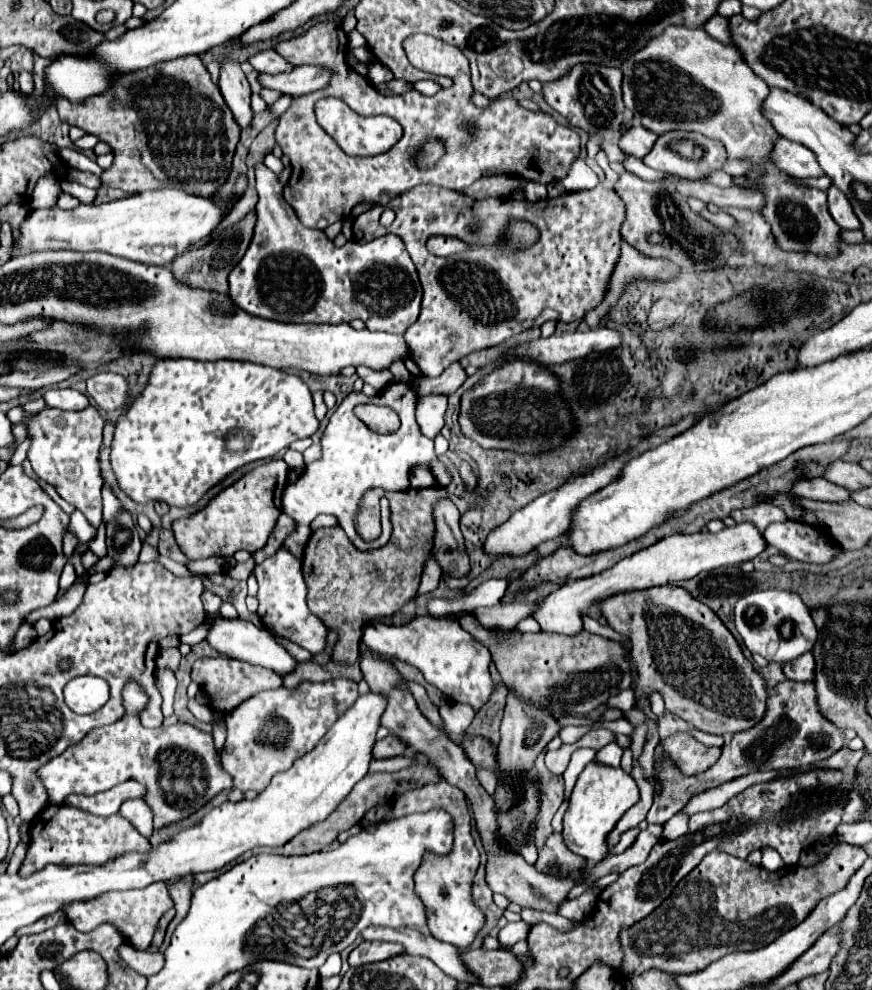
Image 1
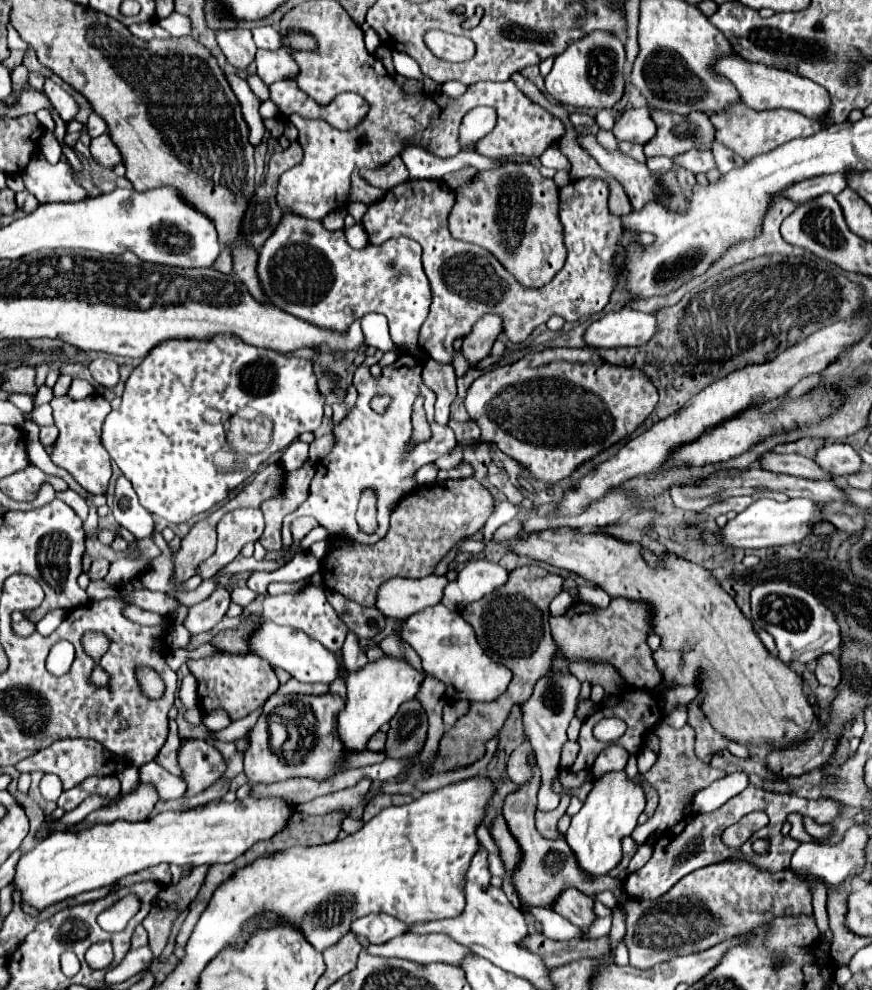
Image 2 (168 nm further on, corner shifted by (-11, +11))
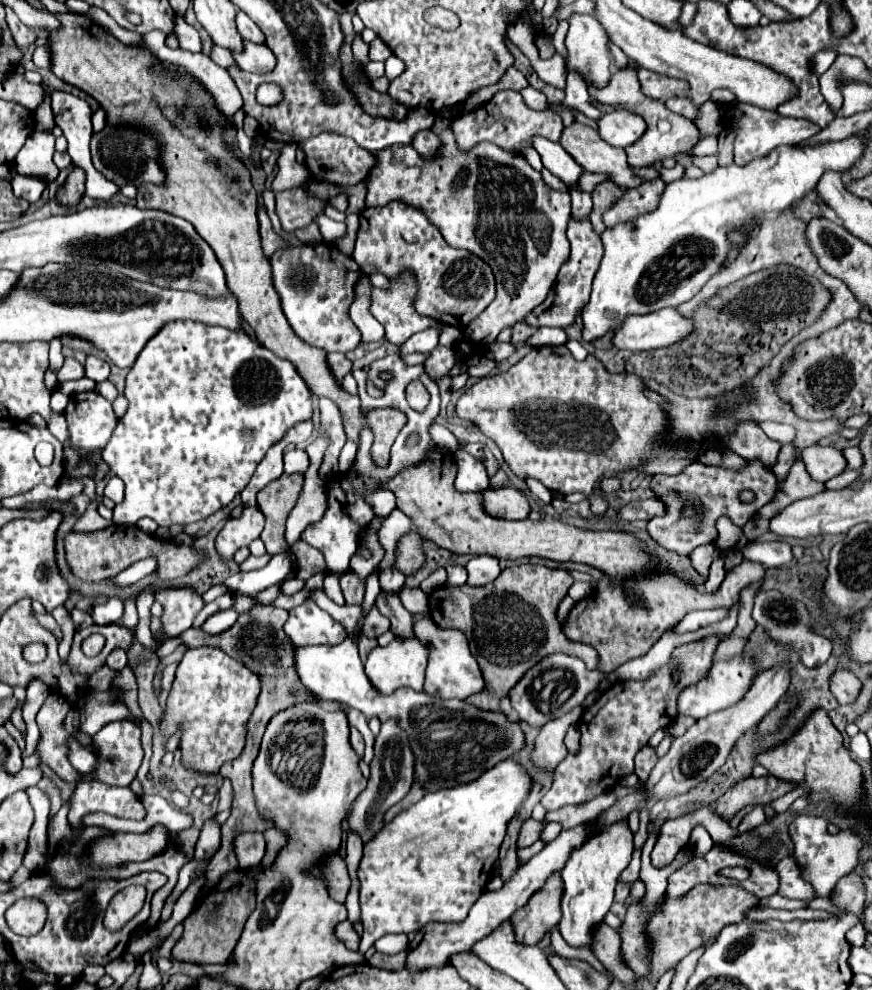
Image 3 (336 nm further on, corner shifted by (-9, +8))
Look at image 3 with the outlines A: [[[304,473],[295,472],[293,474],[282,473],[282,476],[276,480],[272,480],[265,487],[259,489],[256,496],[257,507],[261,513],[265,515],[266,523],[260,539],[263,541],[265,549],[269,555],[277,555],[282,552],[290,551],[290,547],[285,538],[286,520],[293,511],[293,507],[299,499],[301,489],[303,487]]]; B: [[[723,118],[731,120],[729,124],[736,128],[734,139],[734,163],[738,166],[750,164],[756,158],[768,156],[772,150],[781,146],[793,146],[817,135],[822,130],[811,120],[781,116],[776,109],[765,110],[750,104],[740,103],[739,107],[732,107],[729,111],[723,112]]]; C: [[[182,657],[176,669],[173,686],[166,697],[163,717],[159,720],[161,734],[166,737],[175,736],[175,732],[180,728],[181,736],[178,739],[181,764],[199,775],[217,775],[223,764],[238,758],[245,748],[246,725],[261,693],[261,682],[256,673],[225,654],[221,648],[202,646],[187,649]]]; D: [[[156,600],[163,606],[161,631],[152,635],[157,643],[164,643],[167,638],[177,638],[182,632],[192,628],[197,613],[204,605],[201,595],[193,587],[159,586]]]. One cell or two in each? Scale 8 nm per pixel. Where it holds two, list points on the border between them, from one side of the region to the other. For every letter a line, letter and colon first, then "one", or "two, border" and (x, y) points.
A: one
B: one
C: one
D: one

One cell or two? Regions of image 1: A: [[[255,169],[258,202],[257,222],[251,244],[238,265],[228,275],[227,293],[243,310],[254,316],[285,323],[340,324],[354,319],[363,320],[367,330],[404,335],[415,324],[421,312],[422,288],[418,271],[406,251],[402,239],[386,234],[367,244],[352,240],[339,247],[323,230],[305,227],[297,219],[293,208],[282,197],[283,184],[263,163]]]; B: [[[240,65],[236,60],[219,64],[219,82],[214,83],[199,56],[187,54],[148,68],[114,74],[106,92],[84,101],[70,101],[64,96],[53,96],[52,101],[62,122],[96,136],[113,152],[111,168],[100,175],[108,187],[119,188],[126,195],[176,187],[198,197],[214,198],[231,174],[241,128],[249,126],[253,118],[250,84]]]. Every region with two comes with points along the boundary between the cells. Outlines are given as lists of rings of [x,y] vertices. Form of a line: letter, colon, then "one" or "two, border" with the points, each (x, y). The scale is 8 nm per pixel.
A: one
B: two, border (217, 83), (225, 104), (241, 127)

